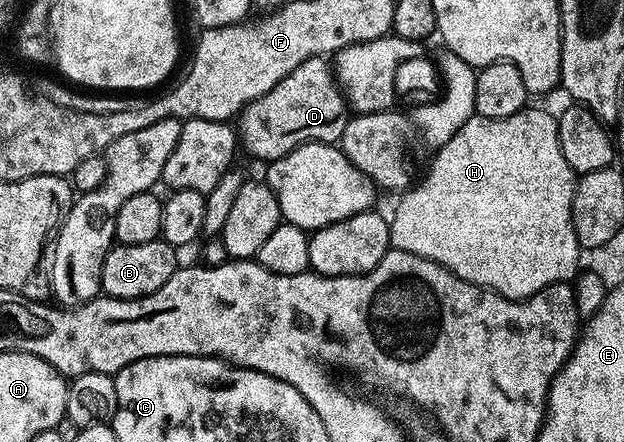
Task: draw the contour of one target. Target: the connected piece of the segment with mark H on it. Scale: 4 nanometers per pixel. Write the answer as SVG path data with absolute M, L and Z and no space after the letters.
M526 108L515 116L506 118L482 118L474 116L447 140L434 154L433 163L425 174L421 183L404 191L400 195L401 203L397 206L393 218L388 219L389 223L389 244L392 249L411 252L415 256L423 256L427 260L437 262L440 266L446 266L452 274L463 280L473 282L477 286L484 286L494 290L496 294L502 294L505 298L520 300L530 298L535 292L547 288L556 282L569 282L575 278L581 264L579 264L579 253L581 247L578 238L575 236L573 224L573 198L576 186L577 175L567 164L567 156L563 156L563 148L559 144L559 132L557 131L558 119L553 118L545 110L532 110Z

